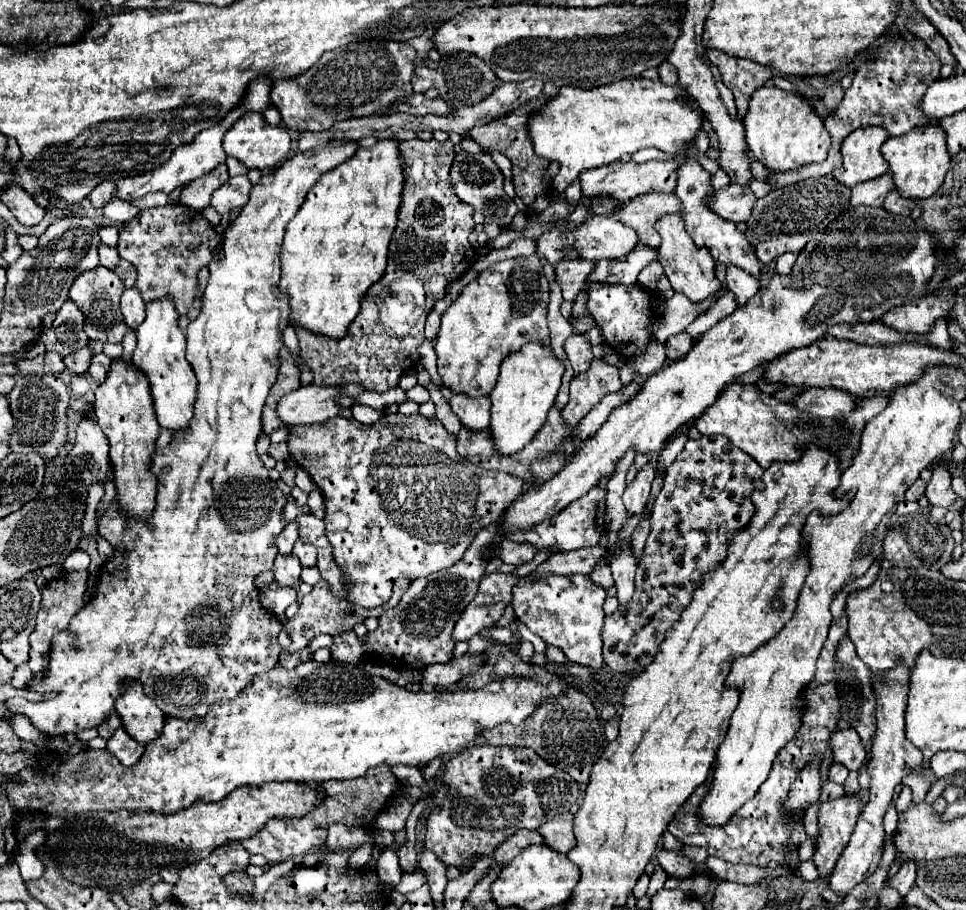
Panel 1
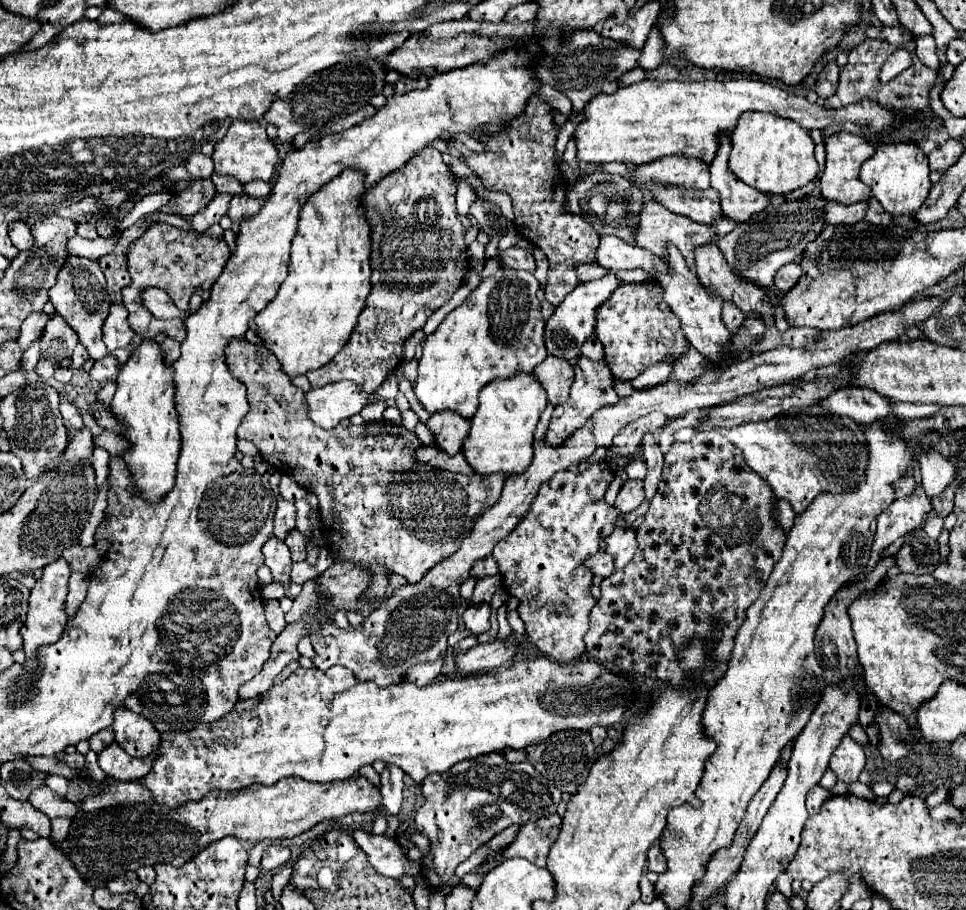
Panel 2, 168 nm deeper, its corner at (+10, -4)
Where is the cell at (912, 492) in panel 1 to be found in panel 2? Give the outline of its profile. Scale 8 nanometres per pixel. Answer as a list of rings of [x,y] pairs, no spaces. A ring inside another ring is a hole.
[[[903,476],[901,480],[893,482],[893,488],[895,488],[895,498],[903,498],[903,496],[913,492],[915,480],[913,480],[913,476]]]

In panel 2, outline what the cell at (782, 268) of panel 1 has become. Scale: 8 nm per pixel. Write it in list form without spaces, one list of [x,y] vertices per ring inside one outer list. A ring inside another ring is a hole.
[[[795,262],[785,264],[775,274],[775,288],[779,292],[787,292],[793,286],[793,282],[797,282],[799,278],[801,278],[801,266]]]

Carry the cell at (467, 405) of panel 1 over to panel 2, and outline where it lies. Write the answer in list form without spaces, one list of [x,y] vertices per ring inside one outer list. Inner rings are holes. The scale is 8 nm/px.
[[[437,412],[437,414],[431,414],[429,420],[427,420],[427,428],[429,432],[433,434],[435,438],[435,444],[447,452],[449,456],[461,452],[461,446],[463,446],[463,440],[465,440],[465,434],[469,432],[469,422],[471,420],[465,420],[461,418],[457,412]]]

